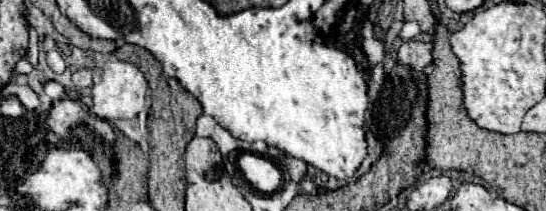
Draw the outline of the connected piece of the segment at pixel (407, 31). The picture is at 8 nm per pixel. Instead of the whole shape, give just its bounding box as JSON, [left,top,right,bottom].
[398,21,420,41]

